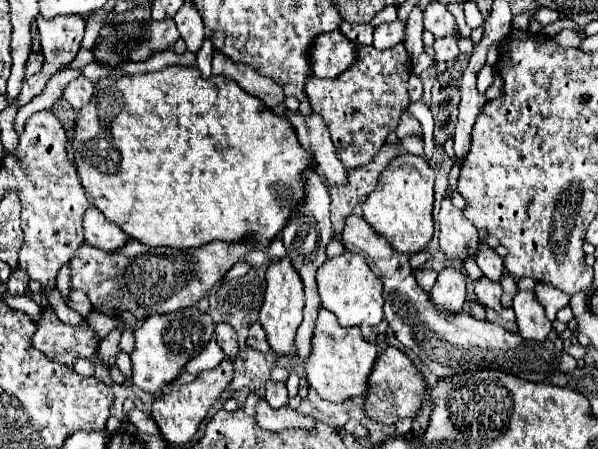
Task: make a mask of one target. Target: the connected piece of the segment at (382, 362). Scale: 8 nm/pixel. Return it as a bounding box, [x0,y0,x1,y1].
[364,348,424,424]

